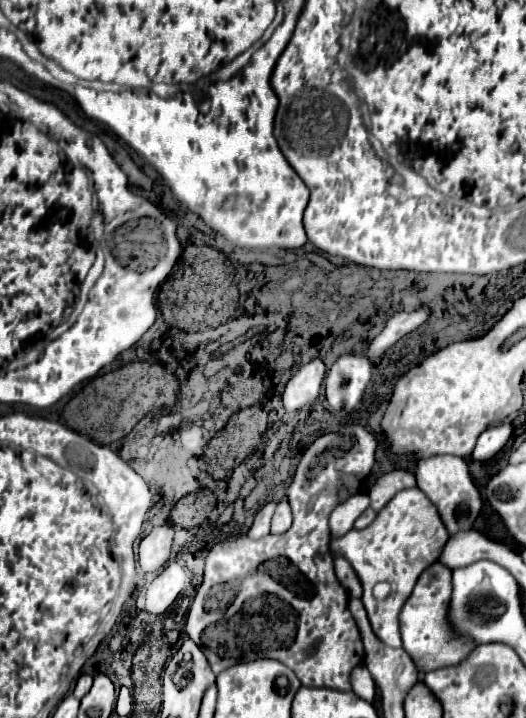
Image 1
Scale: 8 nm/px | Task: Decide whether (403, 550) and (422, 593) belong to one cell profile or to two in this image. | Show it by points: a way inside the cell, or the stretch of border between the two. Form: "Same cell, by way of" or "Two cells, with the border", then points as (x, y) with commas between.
Two cells, with the border (402, 647), (399, 624), (399, 614), (402, 607), (405, 606), (409, 596), (413, 593), (413, 588), (423, 570), (439, 561)

